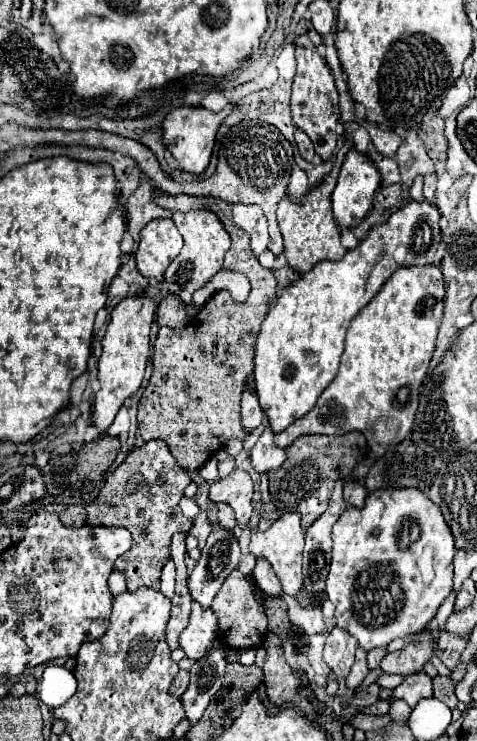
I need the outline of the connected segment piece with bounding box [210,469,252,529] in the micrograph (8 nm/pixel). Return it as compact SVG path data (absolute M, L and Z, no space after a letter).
M234 469L226 479L220 479L218 483L212 483L210 487L210 499L212 501L224 501L228 503L234 513L236 513L236 521L240 523L240 527L244 529L250 515L252 515L252 481L250 475Z

